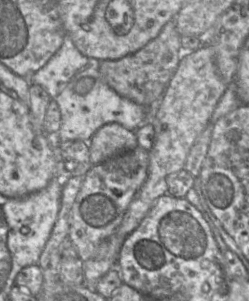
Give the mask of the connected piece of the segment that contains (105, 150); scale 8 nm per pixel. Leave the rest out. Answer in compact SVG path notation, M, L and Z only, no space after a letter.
M107 123L92 135L88 145L90 160L94 165L131 151L138 146L138 143L135 132L118 123Z

